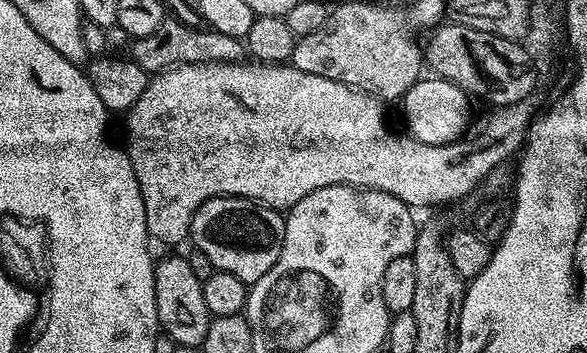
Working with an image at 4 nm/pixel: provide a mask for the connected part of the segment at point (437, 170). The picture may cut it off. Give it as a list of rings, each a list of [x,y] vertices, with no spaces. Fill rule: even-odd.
[[[242,60],[239,62],[200,62],[186,66],[173,66],[170,70],[150,77],[147,88],[139,100],[135,100],[133,107],[124,115],[125,142],[131,160],[131,168],[135,168],[135,176],[139,180],[139,188],[143,192],[143,208],[147,216],[147,228],[150,239],[166,242],[169,246],[177,246],[181,241],[190,237],[189,229],[195,220],[195,212],[207,200],[212,198],[251,198],[270,206],[272,210],[288,211],[289,207],[299,204],[303,196],[311,196],[319,188],[328,186],[362,186],[364,190],[378,190],[387,192],[399,200],[403,200],[411,208],[417,206],[441,206],[444,202],[457,202],[465,198],[496,166],[516,155],[524,147],[525,136],[529,133],[529,124],[535,117],[532,101],[516,102],[513,106],[499,106],[486,109],[482,118],[474,117],[468,130],[462,138],[446,146],[423,144],[415,140],[408,133],[396,134],[385,123],[386,107],[372,94],[365,94],[353,87],[327,80],[327,76],[315,76],[311,72],[299,72],[292,64],[262,64],[256,60]]]

